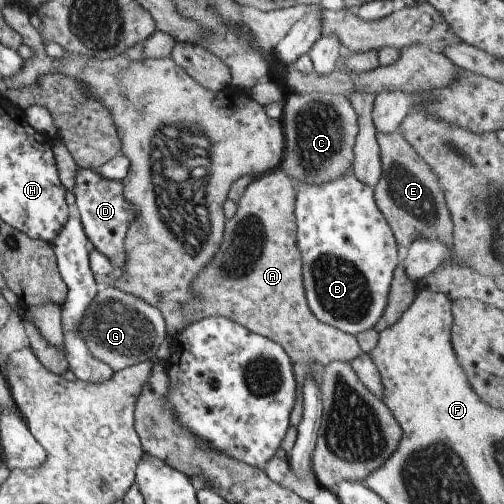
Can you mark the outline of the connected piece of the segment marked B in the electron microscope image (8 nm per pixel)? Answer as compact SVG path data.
M343 173L334 180L329 180L325 183L299 183L293 182L294 186L294 224L296 225L295 232L295 247L298 251L300 262L302 263L302 288L304 289L304 298L309 308L309 311L321 323L327 324L332 328L338 329L344 334L355 337L358 333L365 331L375 325L375 322L381 317L384 307L386 306L387 296L389 293L390 283L394 269L398 262L396 254L396 242L392 236L392 231L385 223L383 216L377 209L374 191L368 185L360 182L352 176L351 173Z

